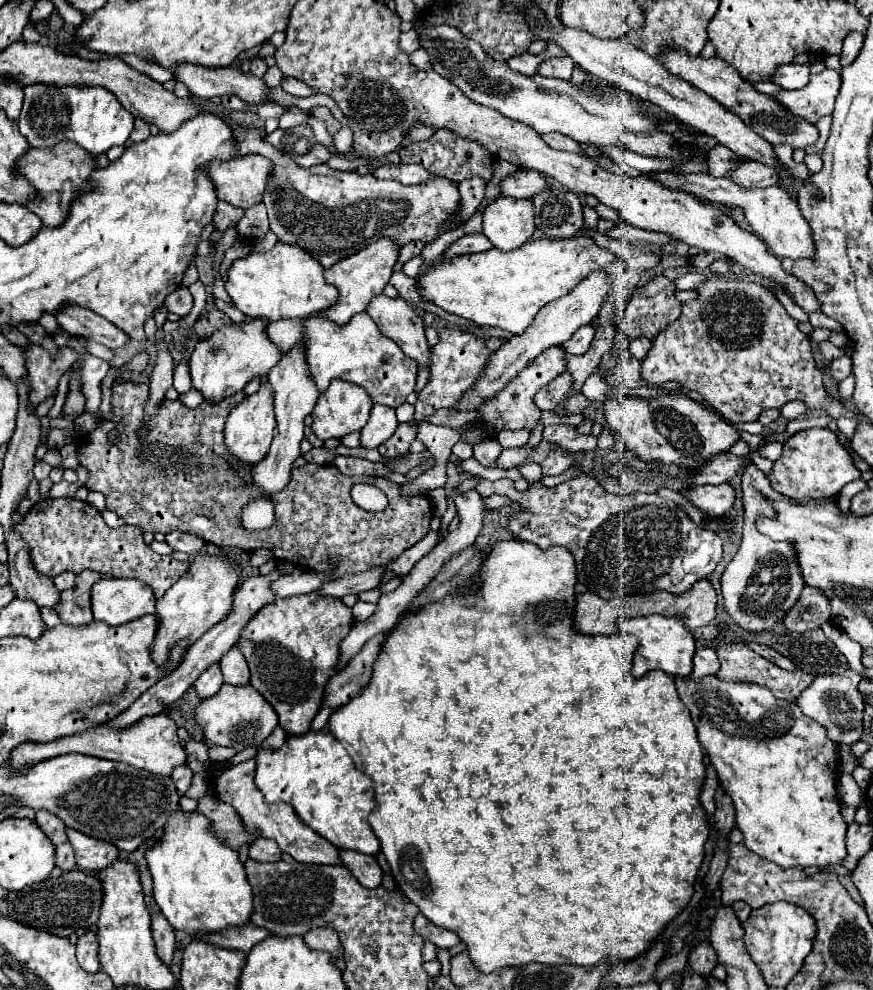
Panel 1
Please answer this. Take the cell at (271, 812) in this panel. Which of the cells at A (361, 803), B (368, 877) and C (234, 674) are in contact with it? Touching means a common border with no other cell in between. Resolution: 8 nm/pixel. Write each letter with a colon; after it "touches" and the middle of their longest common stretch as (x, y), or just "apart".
A: touches (292, 807)
B: touches (338, 857)
C: apart

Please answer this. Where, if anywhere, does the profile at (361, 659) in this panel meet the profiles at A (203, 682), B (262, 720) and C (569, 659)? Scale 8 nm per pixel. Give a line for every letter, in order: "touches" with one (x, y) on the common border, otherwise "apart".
A: apart
B: apart
C: touches (372, 670)

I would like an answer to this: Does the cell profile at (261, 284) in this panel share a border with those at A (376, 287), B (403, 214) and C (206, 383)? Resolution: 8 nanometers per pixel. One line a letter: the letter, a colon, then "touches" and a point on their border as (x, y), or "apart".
A: touches (334, 287)
B: touches (306, 251)
C: touches (259, 317)

